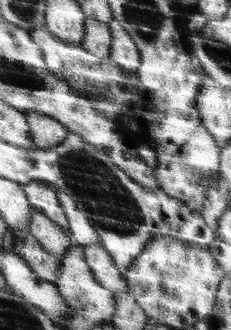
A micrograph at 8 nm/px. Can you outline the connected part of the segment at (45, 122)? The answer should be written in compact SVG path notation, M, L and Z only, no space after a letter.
M27 111L31 130L37 146L41 149L53 149L66 140L69 130L61 121L47 116L46 112Z

